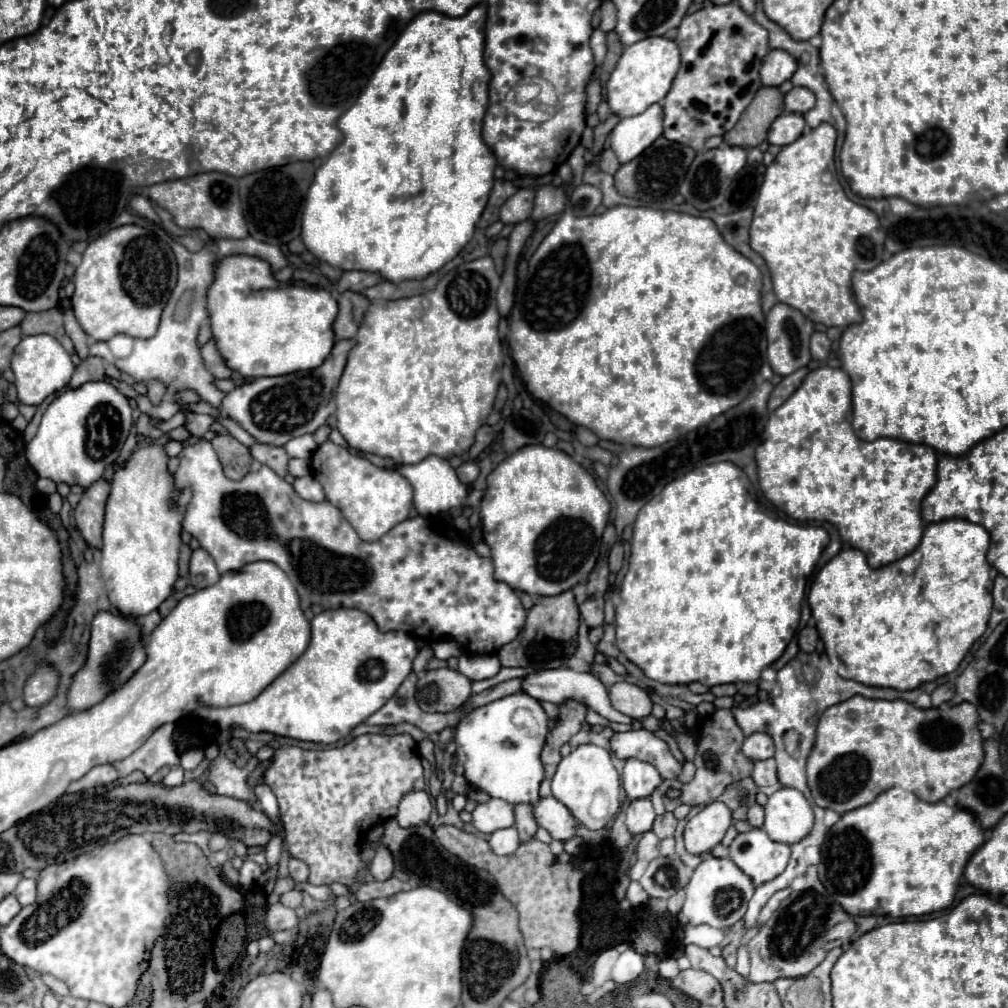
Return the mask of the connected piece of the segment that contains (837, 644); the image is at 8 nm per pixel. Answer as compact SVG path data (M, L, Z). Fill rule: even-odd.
M953 518L925 528L923 540L909 556L873 570L857 548L841 550L816 573L809 590L809 606L825 642L825 652L841 678L865 686L915 690L925 682L957 670L969 648L983 636L993 610L993 580L987 562L989 532L969 520Z

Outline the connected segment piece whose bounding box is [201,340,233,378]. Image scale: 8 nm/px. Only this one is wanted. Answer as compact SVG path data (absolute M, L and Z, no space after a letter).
M209 340L203 348L201 348L203 360L207 364L207 370L215 376L215 378L231 378L233 370L227 366L227 362L223 360L223 356L217 350L217 344L213 340Z

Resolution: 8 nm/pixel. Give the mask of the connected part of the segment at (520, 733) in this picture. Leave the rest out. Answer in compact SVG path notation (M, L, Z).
M525 692L475 708L475 712L467 714L455 728L455 756L465 768L467 782L473 788L509 804L535 804L535 800L539 800L539 784L545 776L539 754L549 732L547 722L547 714L543 712L539 700L527 696Z

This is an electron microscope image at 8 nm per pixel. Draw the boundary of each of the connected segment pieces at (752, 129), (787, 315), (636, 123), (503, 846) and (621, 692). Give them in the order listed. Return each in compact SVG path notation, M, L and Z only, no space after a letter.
M761 86L749 108L743 112L739 124L735 124L735 128L729 134L725 134L723 140L727 142L729 138L731 146L741 148L759 146L767 138L767 132L779 114L783 114L781 90Z
M775 304L767 316L767 324L765 324L765 332L767 332L767 342L769 342L769 364L773 368L775 374L779 376L789 376L795 370L803 368L809 364L811 354L809 354L809 338L813 334L813 324L811 320L807 320L799 310L787 306L787 304Z
M651 104L643 114L621 118L613 128L609 142L619 162L631 162L663 134L663 106Z
M503 828L503 830L497 830L489 836L489 844L491 844L495 854L509 856L519 848L521 840L519 840L519 834L517 834L517 828Z
M617 682L609 688L609 698L615 710L631 718L645 718L653 710L653 702L647 690L631 682Z

